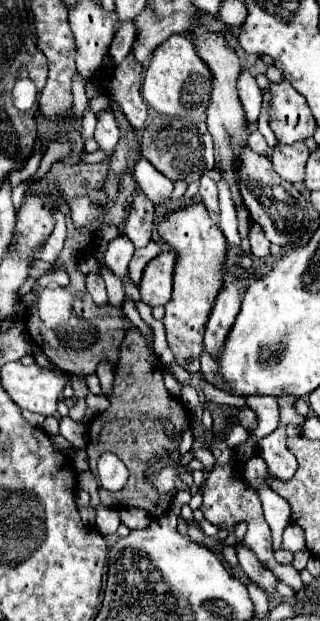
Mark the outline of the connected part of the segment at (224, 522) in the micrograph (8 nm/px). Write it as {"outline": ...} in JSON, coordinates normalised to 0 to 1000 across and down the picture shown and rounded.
{"outline":[[[650,646],[644,649],[644,659],[663,665],[663,675],[669,675],[669,684],[663,684],[663,713],[656,713],[656,726],[675,739],[669,746],[669,755],[650,758],[650,771],[638,775],[638,784],[631,784],[631,797],[638,797],[638,807],[631,807],[631,816],[625,823],[638,826],[638,836],[650,836],[656,842],[669,842],[675,849],[688,852],[706,852],[719,855],[725,849],[738,849],[744,842],[769,842],[775,845],[775,855],[756,868],[756,874],[806,897],[813,907],[825,907],[863,929],[869,936],[906,942],[919,952],[938,952],[950,945],[944,932],[938,932],[938,923],[919,916],[919,913],[900,913],[900,910],[875,910],[863,900],[856,900],[856,884],[850,884],[850,855],[838,849],[838,842],[825,839],[825,826],[819,826],[819,813],[813,813],[813,800],[806,794],[769,781],[763,771],[750,771],[750,755],[756,749],[738,746],[738,726],[725,720],[713,720],[706,713],[706,700],[713,700],[713,691],[725,684],[744,684],[744,659],[738,655],[719,655],[719,652],[681,652],[681,649],[663,649]]]}

